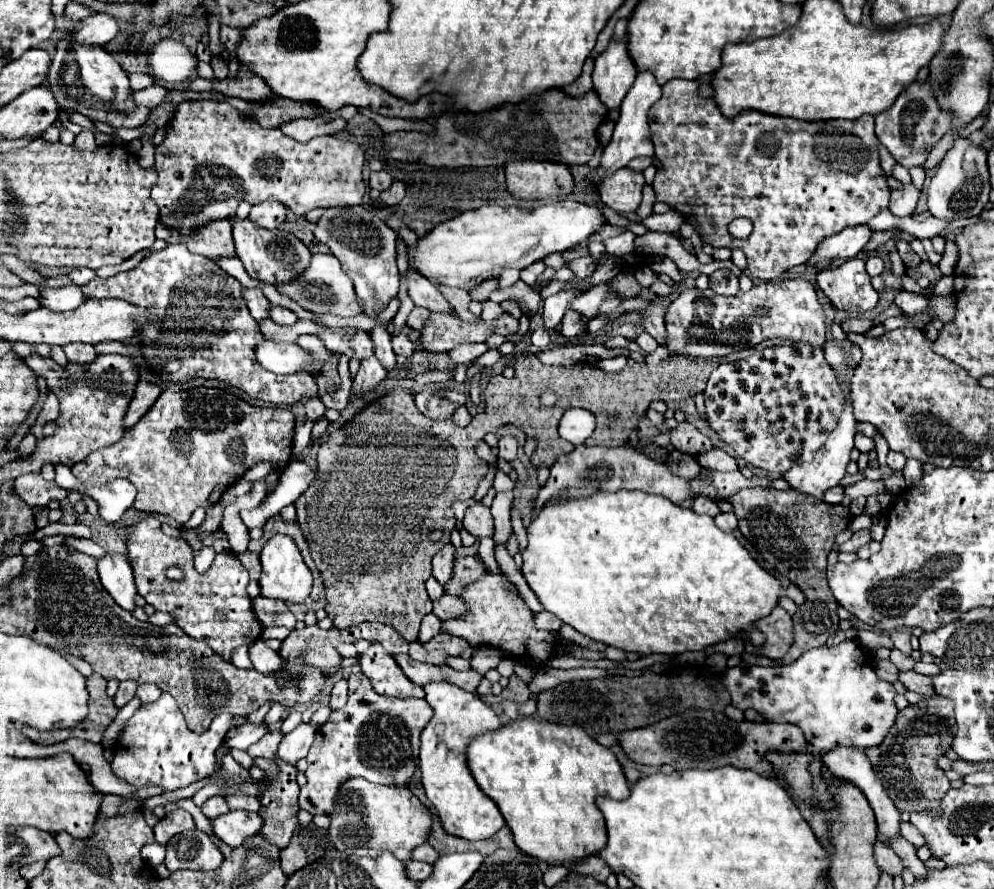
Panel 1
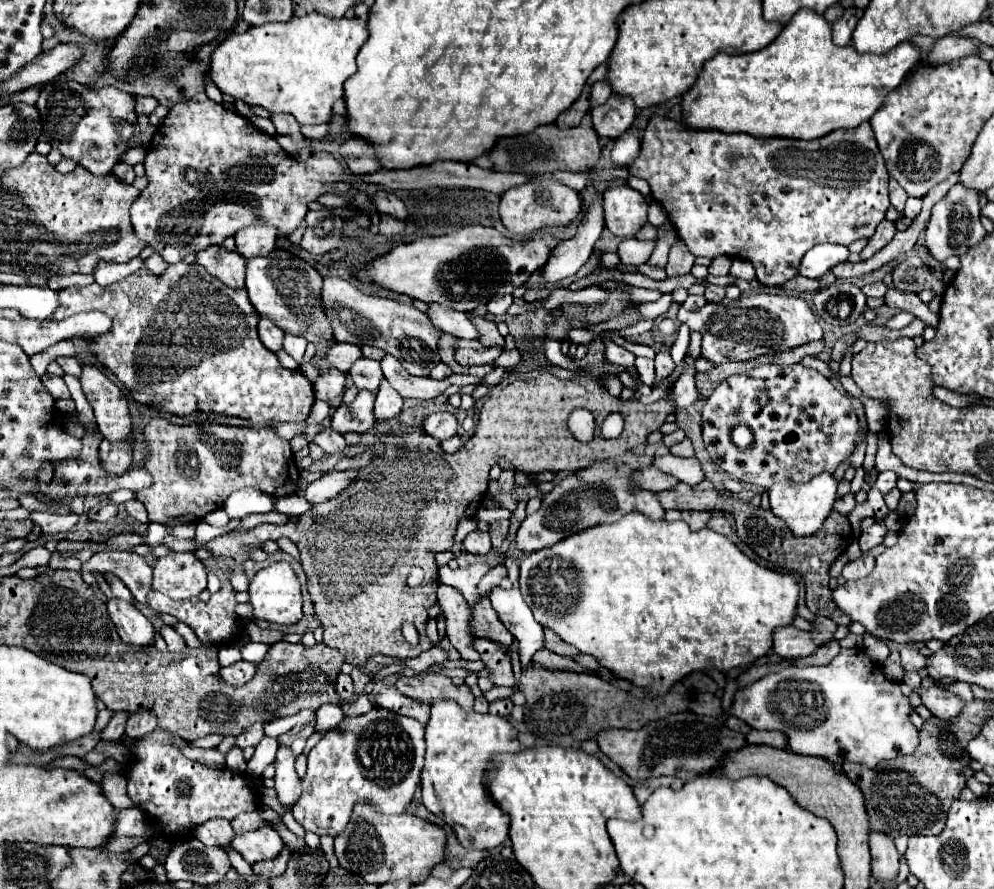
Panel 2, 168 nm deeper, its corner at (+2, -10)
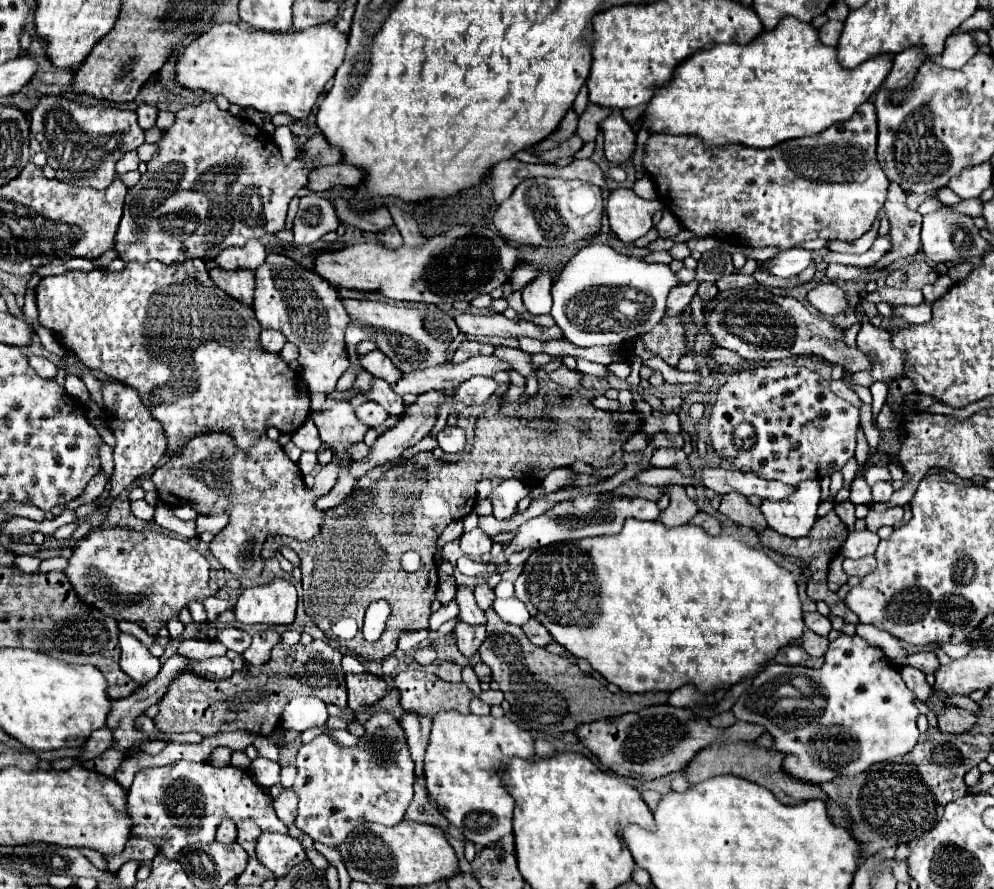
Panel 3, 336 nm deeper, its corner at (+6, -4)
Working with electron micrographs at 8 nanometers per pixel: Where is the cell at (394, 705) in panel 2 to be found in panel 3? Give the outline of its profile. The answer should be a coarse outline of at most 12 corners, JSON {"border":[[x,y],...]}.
{"border":[[404,713],[400,719],[416,777],[422,777],[432,719]]}

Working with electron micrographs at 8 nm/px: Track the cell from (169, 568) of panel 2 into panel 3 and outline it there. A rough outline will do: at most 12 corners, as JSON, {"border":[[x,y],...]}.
{"border":[[96,529],[64,569],[76,597],[158,631],[212,595],[186,541]]}

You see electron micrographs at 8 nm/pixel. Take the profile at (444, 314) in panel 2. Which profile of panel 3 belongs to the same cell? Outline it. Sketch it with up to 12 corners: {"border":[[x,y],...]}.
{"border":[[502,313],[456,315],[462,333],[562,339],[560,327],[512,321]]}

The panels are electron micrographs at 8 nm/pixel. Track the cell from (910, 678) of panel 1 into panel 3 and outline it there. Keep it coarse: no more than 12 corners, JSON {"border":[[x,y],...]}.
{"border":[[966,709],[938,715],[942,733],[968,733],[976,715]]}

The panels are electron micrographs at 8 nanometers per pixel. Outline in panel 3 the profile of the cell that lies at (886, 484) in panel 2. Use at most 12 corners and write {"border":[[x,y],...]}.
{"border":[[892,483],[872,485],[872,501],[888,503],[894,489]]}

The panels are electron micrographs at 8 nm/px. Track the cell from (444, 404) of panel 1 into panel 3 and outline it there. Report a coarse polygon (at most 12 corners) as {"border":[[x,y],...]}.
{"border":[[442,429],[436,439],[444,453],[466,447],[462,429]]}

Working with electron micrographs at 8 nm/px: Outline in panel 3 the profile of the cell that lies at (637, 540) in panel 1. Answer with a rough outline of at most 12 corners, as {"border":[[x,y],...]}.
{"border":[[694,525],[536,549],[514,583],[628,693],[730,689],[796,579]]}

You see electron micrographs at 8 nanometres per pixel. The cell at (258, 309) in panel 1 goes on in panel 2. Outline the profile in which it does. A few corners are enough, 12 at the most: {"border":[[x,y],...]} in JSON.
{"border":[[260,317],[258,335],[270,349],[282,347],[284,331],[268,317]]}

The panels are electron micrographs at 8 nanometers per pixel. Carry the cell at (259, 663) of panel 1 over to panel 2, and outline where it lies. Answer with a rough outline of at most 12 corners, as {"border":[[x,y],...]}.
{"border":[[238,661],[220,669],[230,685],[244,685],[254,677],[256,663]]}

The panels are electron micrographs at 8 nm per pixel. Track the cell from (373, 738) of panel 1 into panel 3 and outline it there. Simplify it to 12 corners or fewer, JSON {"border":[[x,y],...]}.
{"border":[[376,711],[358,747],[296,757],[296,827],[328,847],[394,827],[412,801],[400,723]]}

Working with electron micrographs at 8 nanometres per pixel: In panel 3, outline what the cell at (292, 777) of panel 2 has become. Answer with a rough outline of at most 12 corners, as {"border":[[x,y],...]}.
{"border":[[284,789],[274,799],[276,815],[288,827],[298,815],[294,789]]}

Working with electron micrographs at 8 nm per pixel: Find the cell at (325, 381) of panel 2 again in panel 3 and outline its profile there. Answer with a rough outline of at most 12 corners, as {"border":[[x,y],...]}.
{"border":[[270,253],[254,313],[298,347],[302,379],[330,395],[350,367],[338,291]]}

